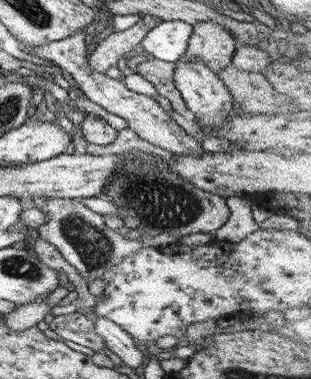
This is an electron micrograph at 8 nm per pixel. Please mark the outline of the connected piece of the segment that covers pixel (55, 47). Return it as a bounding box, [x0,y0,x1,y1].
[18,28,205,157]

